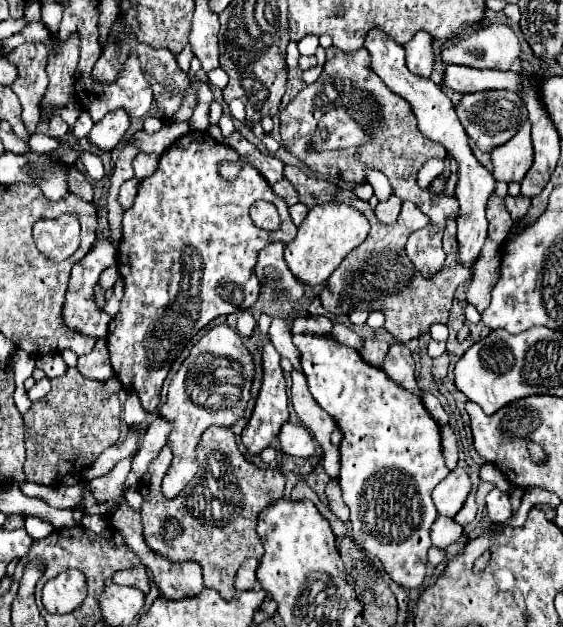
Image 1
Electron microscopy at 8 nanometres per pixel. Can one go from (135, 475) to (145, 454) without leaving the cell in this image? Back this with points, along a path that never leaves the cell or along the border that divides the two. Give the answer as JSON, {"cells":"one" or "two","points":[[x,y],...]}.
{"cells":"one","points":[[139,465]]}

